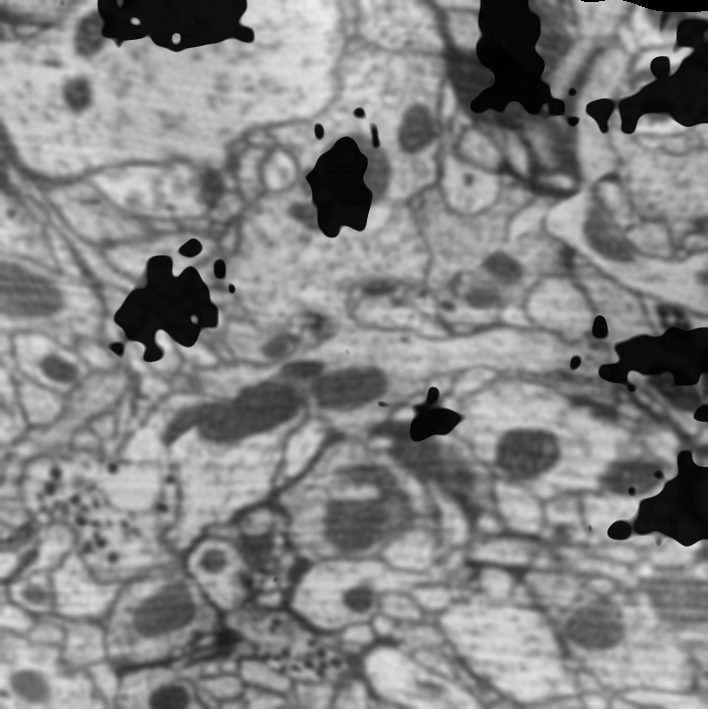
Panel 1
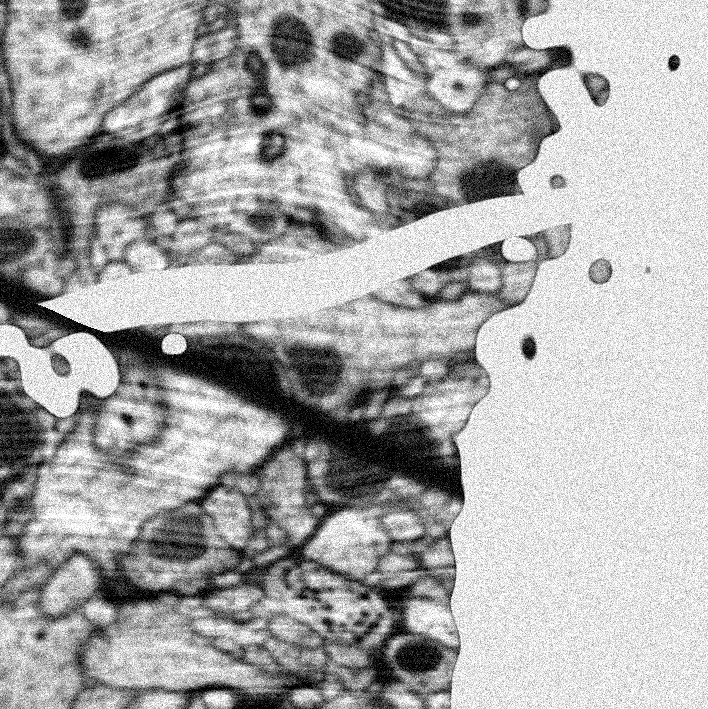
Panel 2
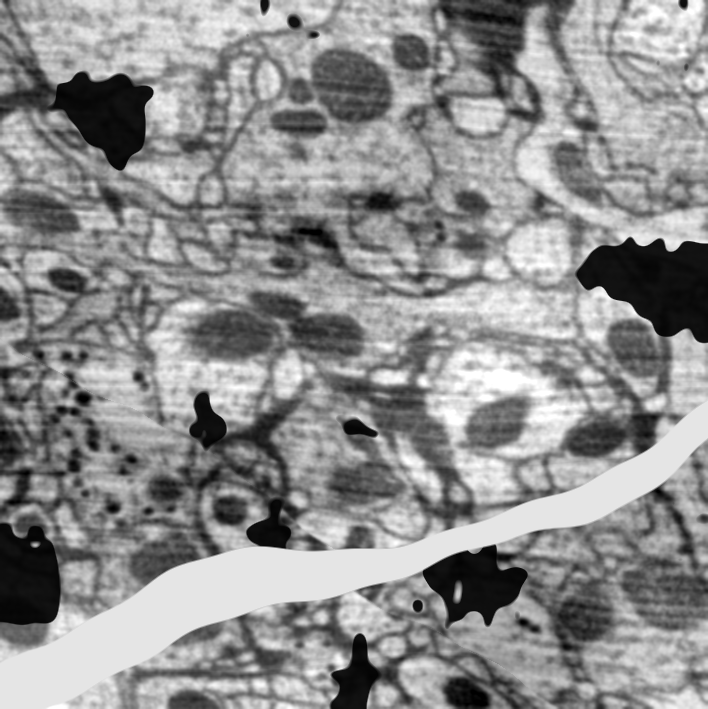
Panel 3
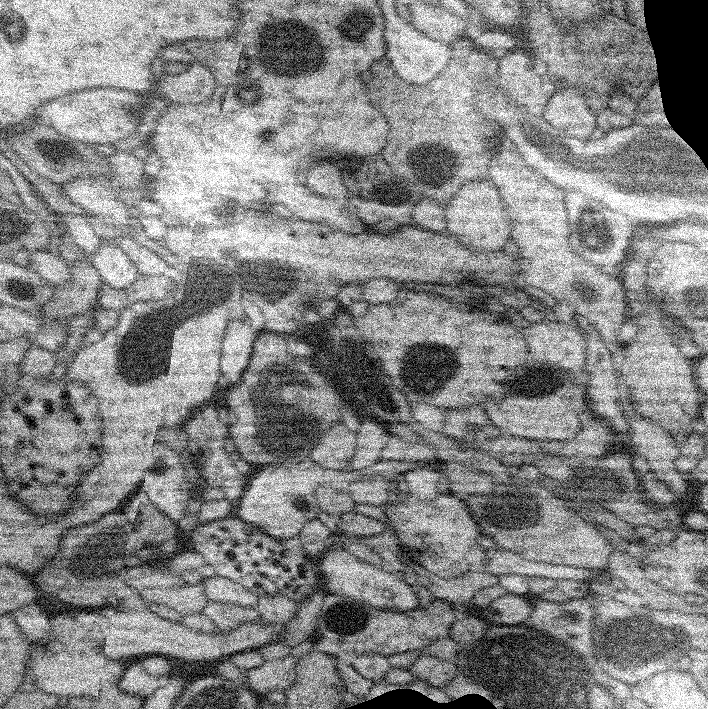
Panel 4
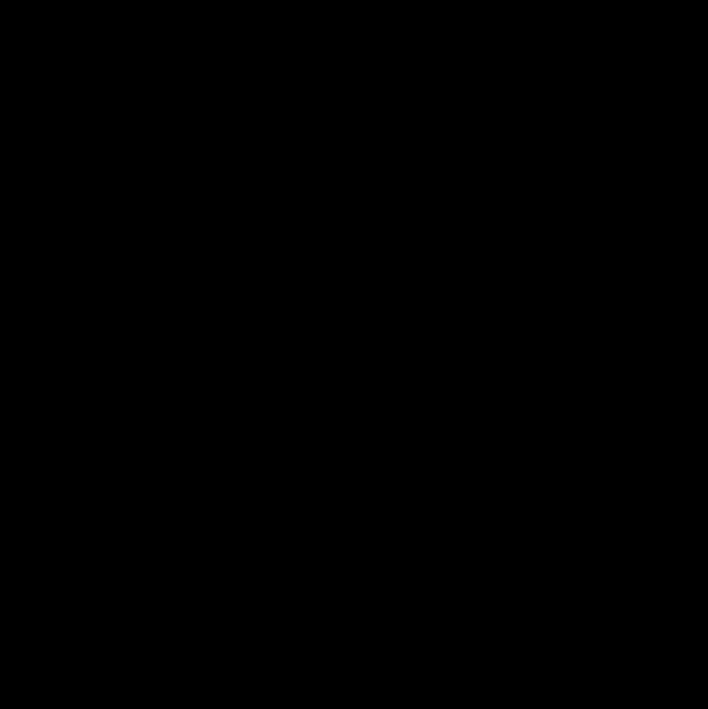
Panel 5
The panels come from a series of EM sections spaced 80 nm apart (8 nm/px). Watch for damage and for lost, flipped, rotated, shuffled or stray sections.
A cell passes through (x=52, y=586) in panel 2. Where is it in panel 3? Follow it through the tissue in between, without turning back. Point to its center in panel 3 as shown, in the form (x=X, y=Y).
(x=79, y=577)

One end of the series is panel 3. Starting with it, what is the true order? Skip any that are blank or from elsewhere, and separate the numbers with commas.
3, 1, 4, 2

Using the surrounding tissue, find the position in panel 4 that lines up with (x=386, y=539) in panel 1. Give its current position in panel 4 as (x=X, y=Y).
(x=319, y=442)

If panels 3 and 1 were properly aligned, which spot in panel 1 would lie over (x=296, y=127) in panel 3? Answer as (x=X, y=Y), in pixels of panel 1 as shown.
(x=305, y=216)

